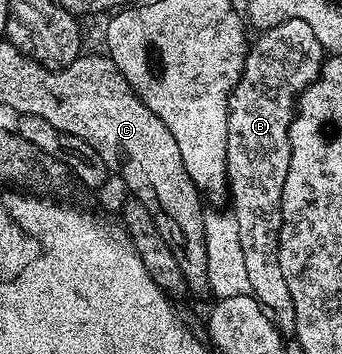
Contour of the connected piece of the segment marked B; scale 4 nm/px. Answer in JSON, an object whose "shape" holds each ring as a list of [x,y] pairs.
{"shape":[[[285,18],[276,26],[259,35],[251,43],[244,61],[244,71],[228,101],[226,120],[226,168],[228,169],[228,194],[232,206],[230,212],[238,224],[238,240],[242,240],[242,257],[246,264],[246,276],[250,276],[251,295],[268,311],[276,329],[288,336],[296,329],[294,304],[286,280],[282,280],[282,268],[278,264],[278,240],[282,220],[282,184],[286,184],[286,172],[290,168],[290,140],[288,129],[296,114],[300,93],[314,81],[324,67],[326,52],[318,44],[318,36],[306,24],[306,20]]]}

